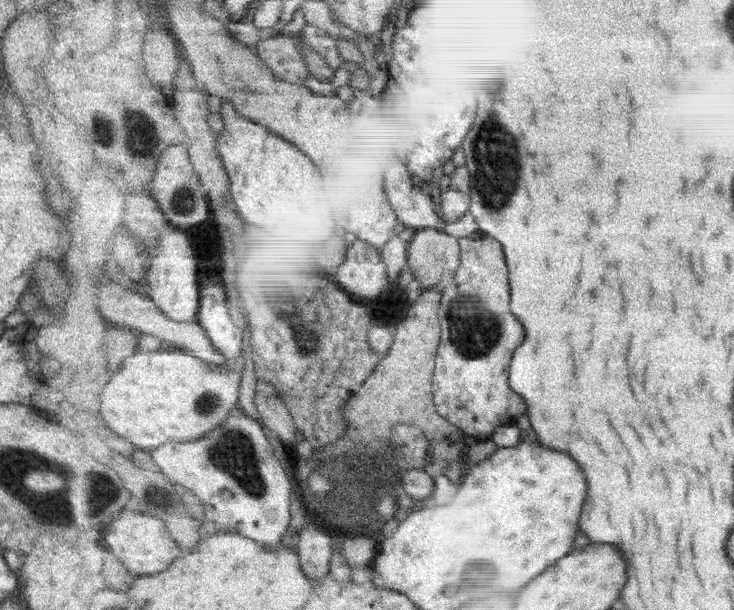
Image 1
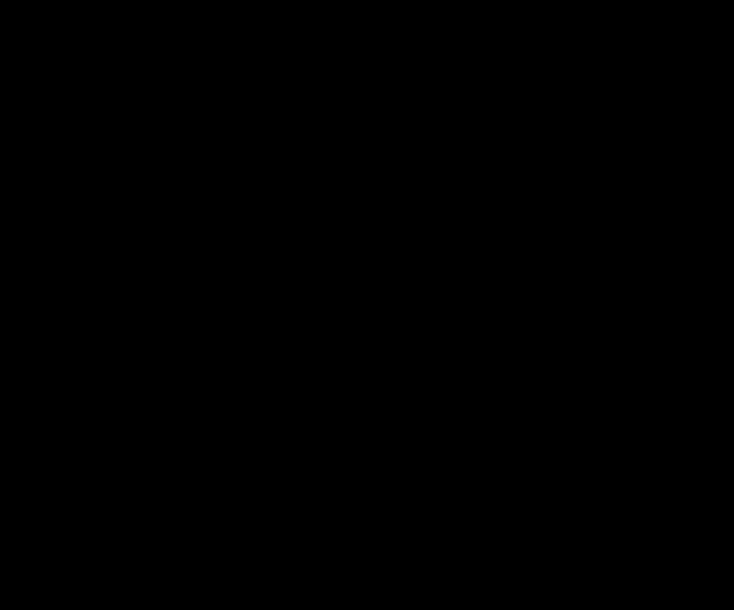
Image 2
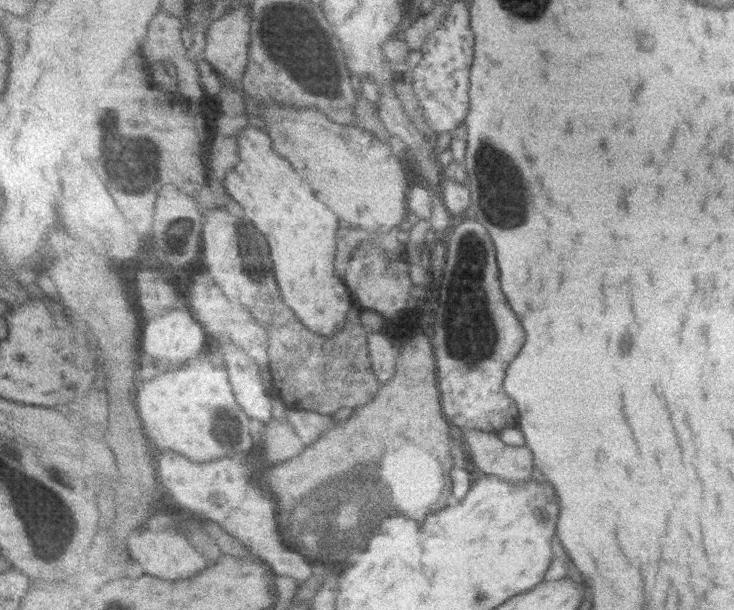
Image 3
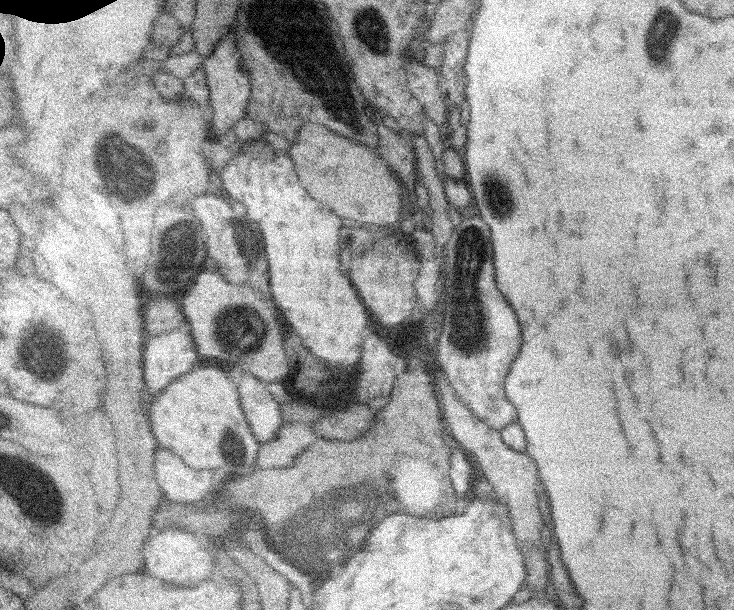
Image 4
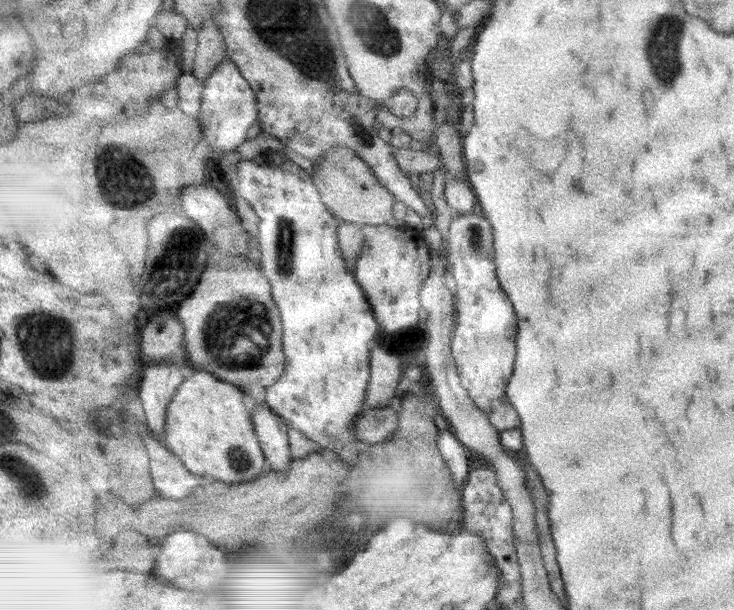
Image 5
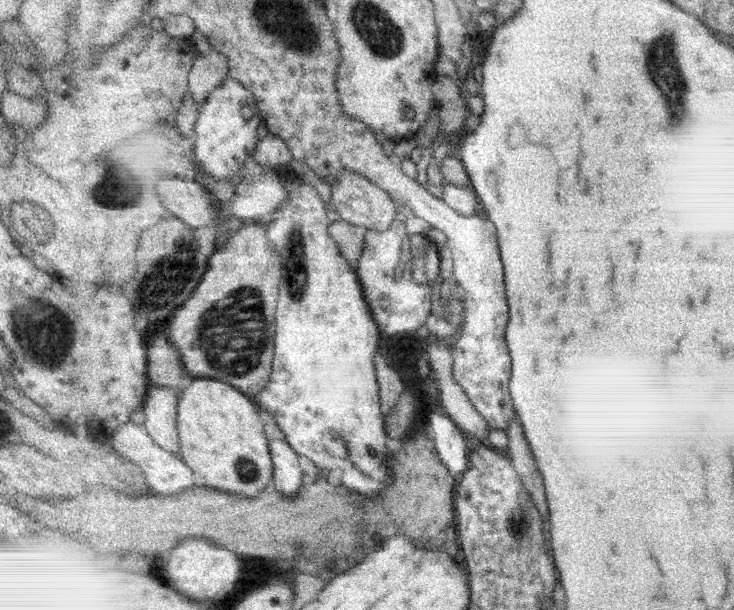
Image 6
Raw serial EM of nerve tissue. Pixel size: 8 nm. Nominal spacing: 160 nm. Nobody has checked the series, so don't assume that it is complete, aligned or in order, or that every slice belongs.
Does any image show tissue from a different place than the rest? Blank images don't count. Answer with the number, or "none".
none

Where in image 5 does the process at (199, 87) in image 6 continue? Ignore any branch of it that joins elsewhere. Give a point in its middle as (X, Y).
(212, 49)

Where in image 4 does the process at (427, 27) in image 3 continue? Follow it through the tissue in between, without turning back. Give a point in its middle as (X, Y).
(454, 14)

